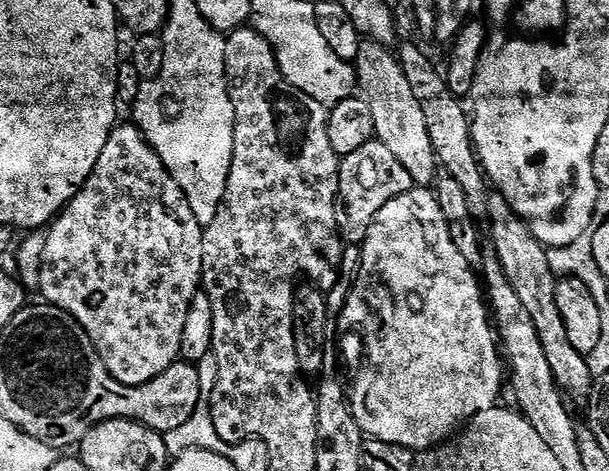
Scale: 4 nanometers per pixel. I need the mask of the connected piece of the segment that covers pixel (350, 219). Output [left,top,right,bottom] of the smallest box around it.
[337,140,414,244]

